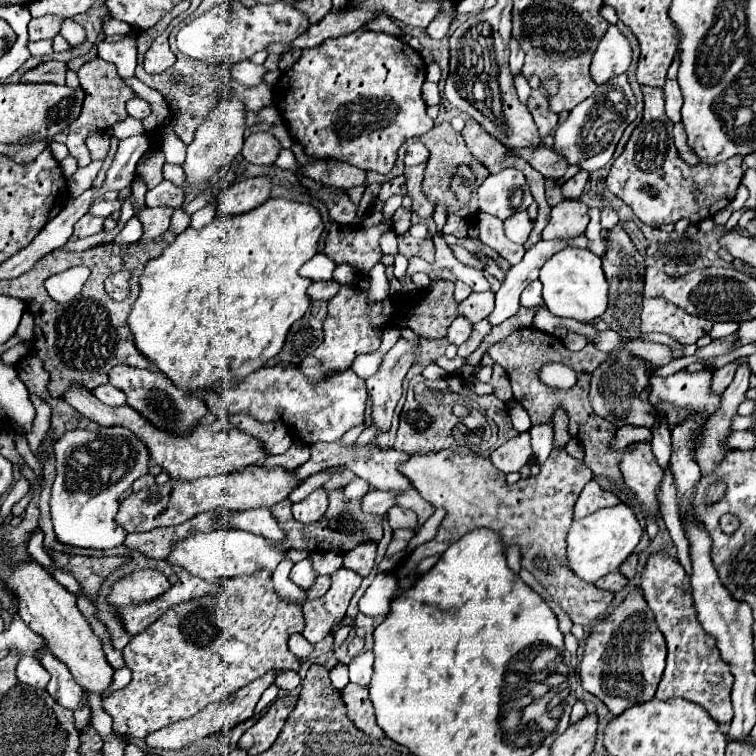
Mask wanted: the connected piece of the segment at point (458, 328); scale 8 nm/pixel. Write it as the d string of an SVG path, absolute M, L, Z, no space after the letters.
M457 317L457 319L451 323L447 337L449 337L449 341L451 341L453 345L461 345L461 343L465 343L465 341L469 339L471 329L473 329L473 323L471 323L471 321L467 321L465 317Z

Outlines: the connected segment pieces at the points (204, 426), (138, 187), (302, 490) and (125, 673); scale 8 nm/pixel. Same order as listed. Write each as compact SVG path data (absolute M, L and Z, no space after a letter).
M71 387L69 393L63 399L71 407L75 407L83 417L99 423L101 427L119 425L119 427L131 429L147 445L151 459L163 471L167 471L171 477L199 479L199 477L209 477L209 475L231 473L231 471L239 471L239 469L245 469L249 465L255 465L261 459L265 461L265 457L267 457L265 451L263 451L263 447L261 447L261 443L255 437L241 433L237 427L223 429L223 421L221 419L199 421L199 425L195 425L191 433L187 433L187 435L181 437L181 435L171 435L171 433L165 433L165 431L153 427L147 419L141 417L141 413L137 413L129 405L123 405L123 407L105 407L105 405L101 405L97 401L95 395L91 395L85 389L79 389L79 387Z
M139 175L135 176L133 183L131 184L132 194L135 197L136 203L139 208L145 206L145 194L147 192L147 187L145 183L143 183L142 179Z
M326 470L321 473L312 475L302 482L288 497L292 503L297 503L303 500L307 495L313 492L316 488L326 483L333 475L331 470Z
M123 667L123 669L119 669L119 671L115 671L113 675L113 681L111 687L109 687L102 696L102 699L105 699L113 692L122 689L129 683L129 679L131 679L131 671L127 669L127 667Z

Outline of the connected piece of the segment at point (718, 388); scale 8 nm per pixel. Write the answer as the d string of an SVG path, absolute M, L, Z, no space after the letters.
M731 361L723 369L717 369L713 373L713 393L719 395L719 393L723 393L727 389L727 385L733 381L733 375L735 375L737 367L739 367L739 363L737 361Z

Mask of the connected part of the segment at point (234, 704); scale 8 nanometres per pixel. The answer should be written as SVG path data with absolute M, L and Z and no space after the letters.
M267 673L265 677L253 681L251 685L239 689L235 695L231 695L227 701L221 701L221 703L215 703L215 705L207 705L203 711L199 711L197 715L193 715L191 719L183 719L179 723L173 723L173 725L167 725L155 733L151 733L149 737L145 737L145 743L147 747L153 747L153 749L167 749L167 751L179 751L179 749L185 749L189 747L191 743L195 741L201 741L203 737L209 737L209 735L215 735L215 733L229 733L235 725L239 725L241 721L247 721L253 711L255 711L255 705L261 697L261 693L275 681L277 673Z

